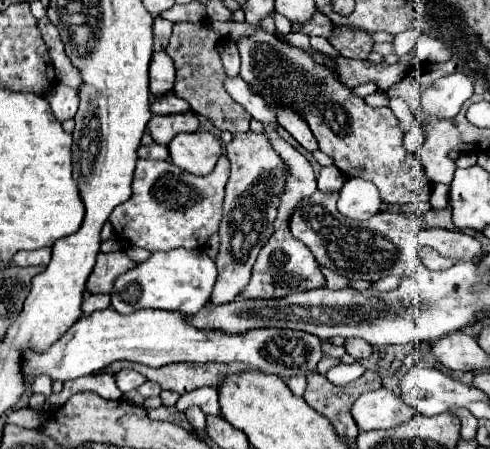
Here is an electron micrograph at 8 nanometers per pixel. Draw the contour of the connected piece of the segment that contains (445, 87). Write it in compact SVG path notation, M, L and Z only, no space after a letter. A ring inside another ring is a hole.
M450 74L436 80L422 96L420 108L430 118L452 118L460 112L462 104L472 96L474 86L462 74Z

